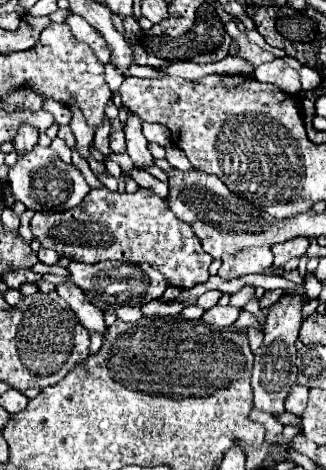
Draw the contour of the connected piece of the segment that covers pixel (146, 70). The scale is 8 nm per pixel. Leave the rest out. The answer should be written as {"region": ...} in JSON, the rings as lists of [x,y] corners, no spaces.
{"region":[[[132,64],[129,68],[131,76],[139,78],[158,78],[163,76],[163,72],[150,66],[139,66],[137,64]]]}

